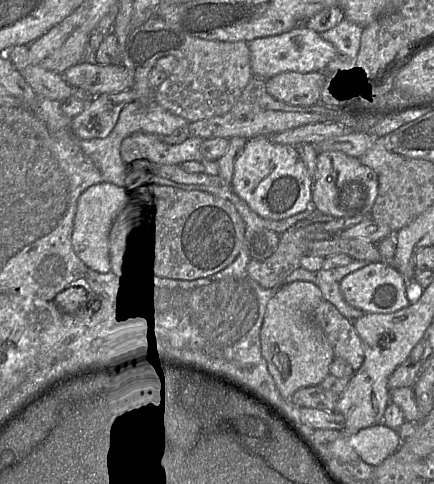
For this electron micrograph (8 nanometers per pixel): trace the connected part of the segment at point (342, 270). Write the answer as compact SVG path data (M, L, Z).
M355 260L345 266L336 267L330 270L320 269L309 271L300 266L286 277L284 284L294 281L310 281L315 284L323 295L323 298L330 302L346 319L353 322L363 312L349 305L343 298L339 284L343 277L349 273L364 267L368 262Z

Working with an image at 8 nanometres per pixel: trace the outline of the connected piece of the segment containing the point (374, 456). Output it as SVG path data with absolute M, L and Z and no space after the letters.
M382 423L347 435L349 445L367 464L375 467L390 457L400 446L402 436L399 432Z

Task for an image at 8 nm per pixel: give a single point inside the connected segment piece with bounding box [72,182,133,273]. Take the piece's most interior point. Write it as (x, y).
(98, 205)

